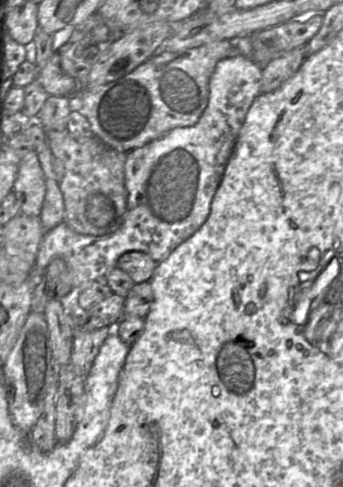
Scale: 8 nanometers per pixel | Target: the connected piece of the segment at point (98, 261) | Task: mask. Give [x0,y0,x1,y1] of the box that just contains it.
[31,54,262,301]

